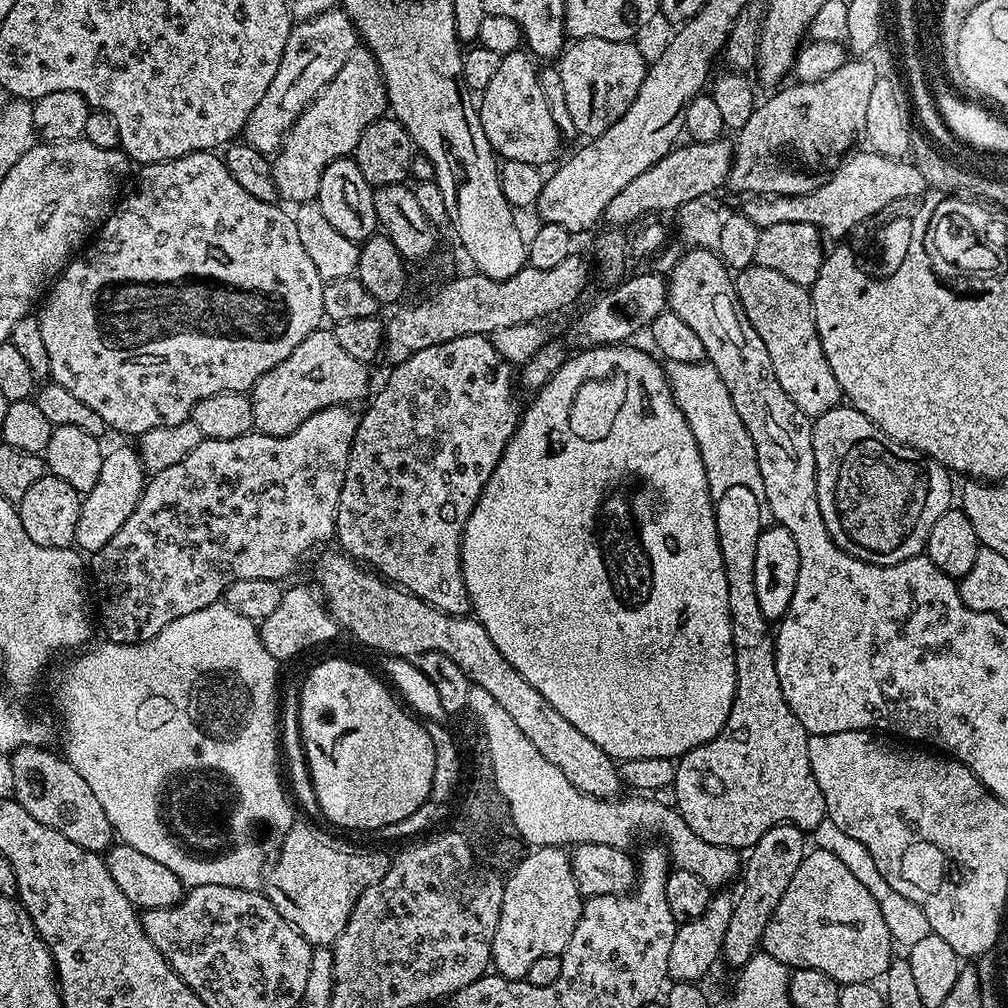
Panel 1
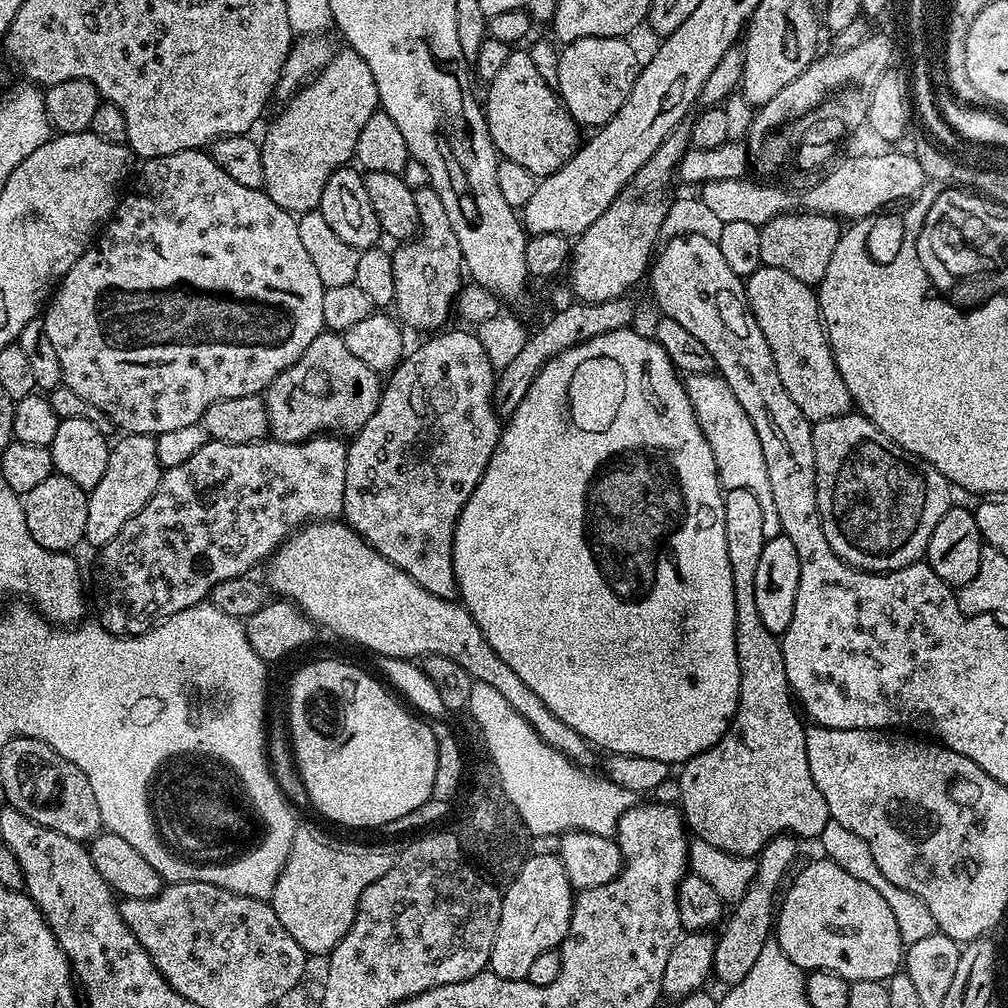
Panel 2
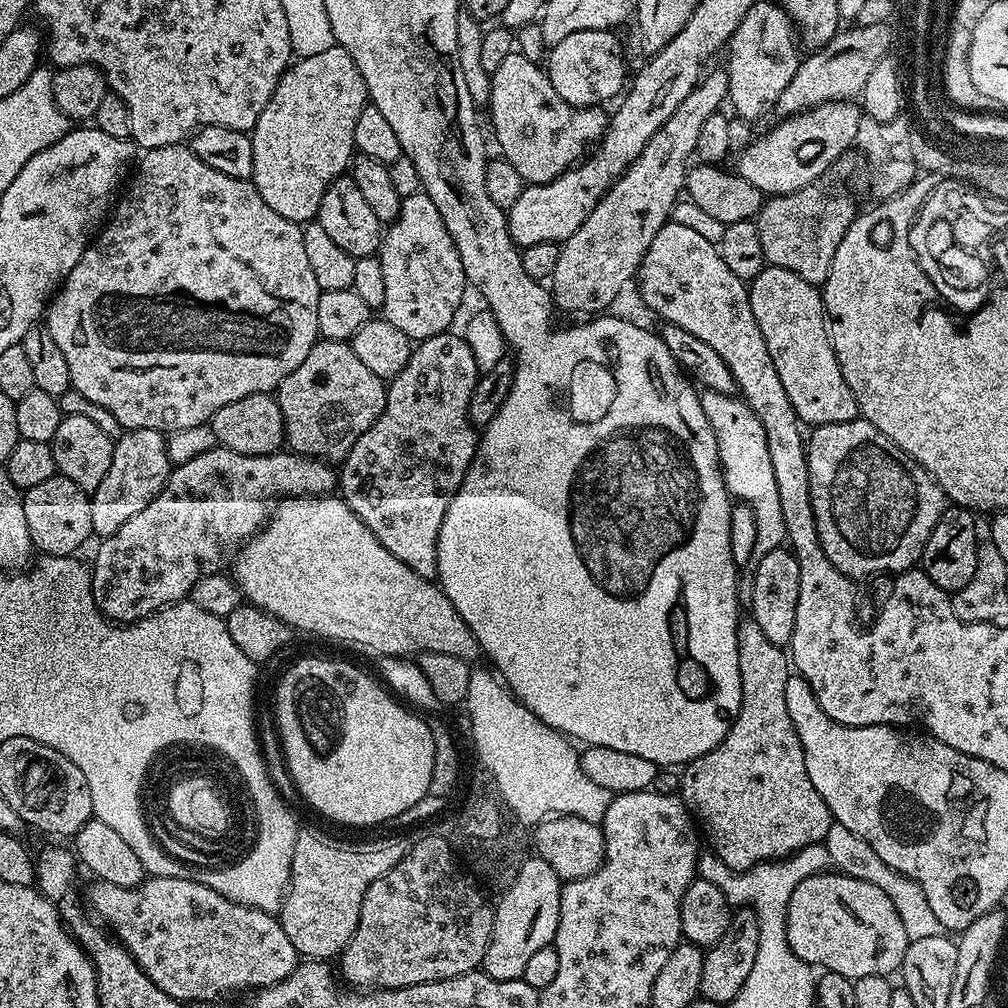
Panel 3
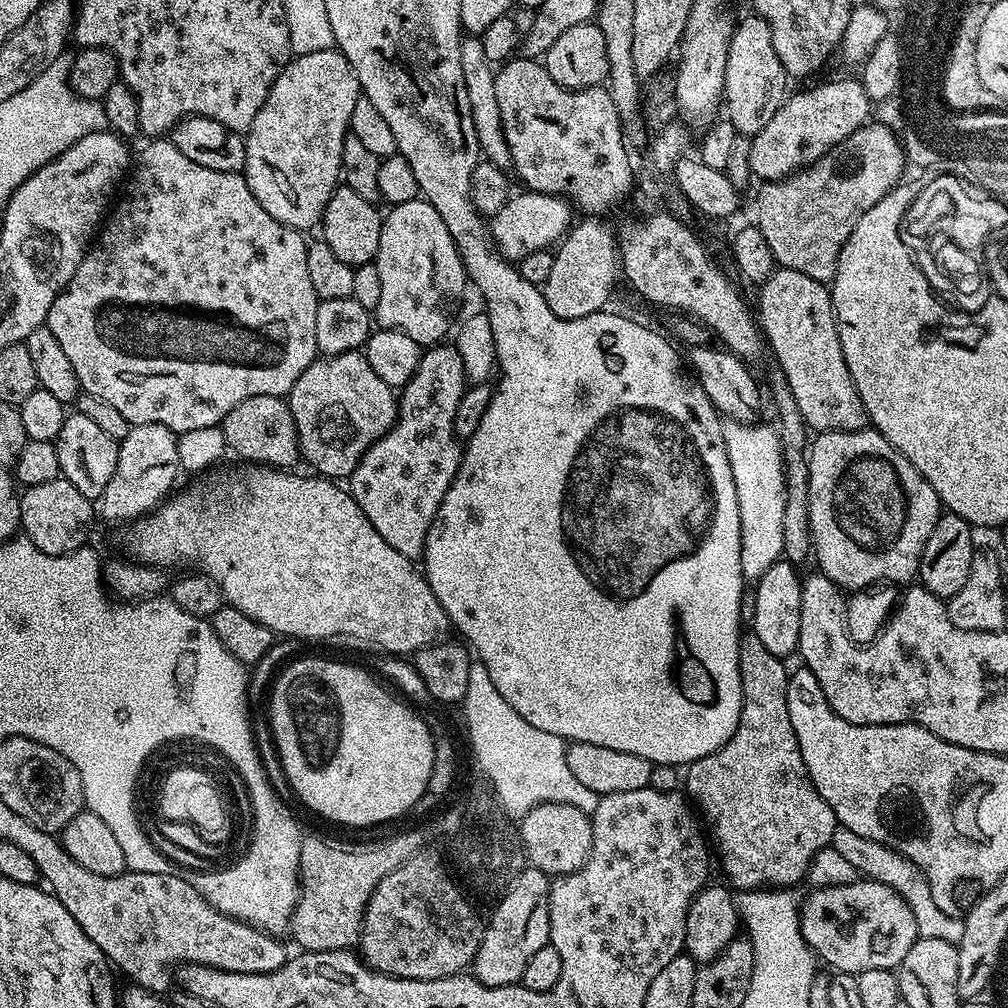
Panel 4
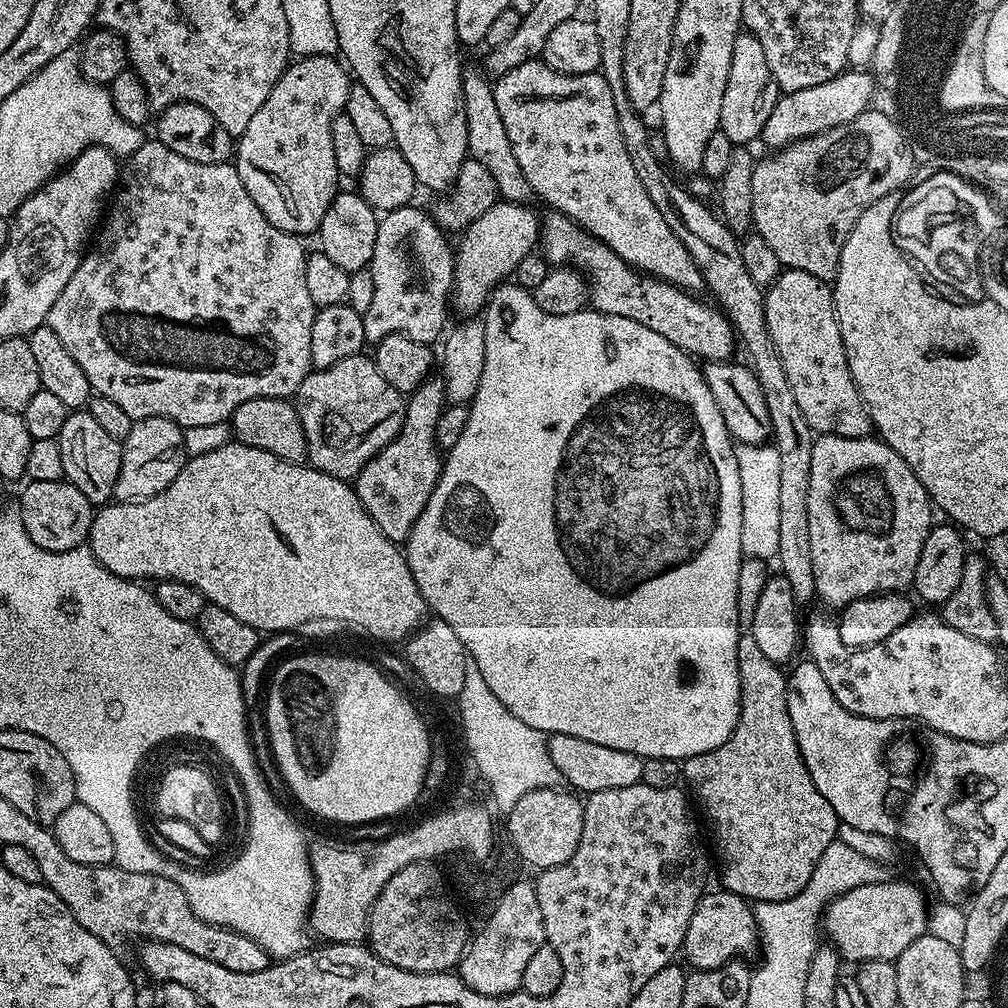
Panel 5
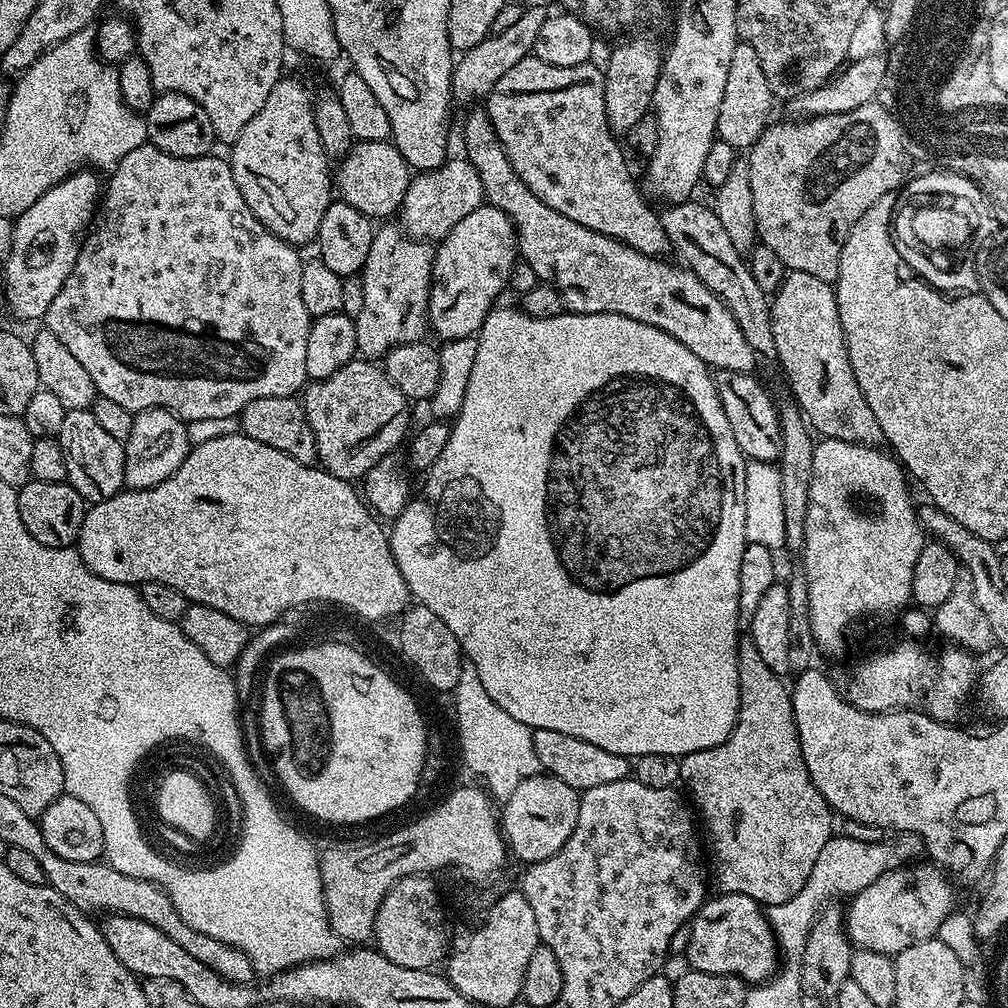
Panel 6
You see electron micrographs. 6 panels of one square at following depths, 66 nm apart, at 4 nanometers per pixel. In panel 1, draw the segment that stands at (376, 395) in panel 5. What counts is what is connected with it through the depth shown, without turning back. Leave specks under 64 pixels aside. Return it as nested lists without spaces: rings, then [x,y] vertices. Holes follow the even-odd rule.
[[[317,330],[302,338],[302,342],[294,346],[294,354],[290,354],[288,360],[262,374],[262,378],[258,378],[251,388],[255,431],[263,436],[294,434],[294,430],[298,430],[298,426],[302,426],[302,422],[306,422],[306,418],[315,412],[335,404],[352,406],[355,400],[369,395],[369,365],[358,362],[358,358],[342,350],[335,331],[324,331]]]

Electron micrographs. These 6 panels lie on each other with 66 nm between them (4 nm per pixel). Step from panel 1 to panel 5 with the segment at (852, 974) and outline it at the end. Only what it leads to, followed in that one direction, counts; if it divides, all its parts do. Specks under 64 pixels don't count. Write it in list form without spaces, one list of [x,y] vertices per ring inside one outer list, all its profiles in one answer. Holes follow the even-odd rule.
[[[889,878],[877,884],[867,884],[858,886],[846,894],[842,894],[833,900],[824,910],[822,917],[823,935],[828,935],[827,943],[840,953],[845,961],[856,960],[863,962],[866,960],[891,960],[895,962],[919,936],[928,932],[928,914],[930,904],[924,901],[924,896],[912,884],[907,884],[904,880]]]

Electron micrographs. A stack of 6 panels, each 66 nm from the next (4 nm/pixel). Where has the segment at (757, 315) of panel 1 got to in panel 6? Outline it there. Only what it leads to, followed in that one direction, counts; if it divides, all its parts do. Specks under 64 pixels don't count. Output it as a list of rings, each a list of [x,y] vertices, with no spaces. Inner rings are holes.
[[[789,271],[770,303],[776,360],[784,367],[784,376],[792,387],[791,399],[799,404],[804,419],[829,440],[883,445],[882,426],[878,426],[878,418],[874,418],[874,410],[870,410],[870,402],[866,402],[850,366],[835,287],[822,278]]]

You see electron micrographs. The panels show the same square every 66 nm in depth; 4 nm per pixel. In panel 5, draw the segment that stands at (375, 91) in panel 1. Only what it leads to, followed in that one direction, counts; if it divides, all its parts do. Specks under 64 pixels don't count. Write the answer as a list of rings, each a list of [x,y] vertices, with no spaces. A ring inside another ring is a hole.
[[[336,56],[293,59],[278,82],[274,82],[274,90],[270,90],[266,102],[262,102],[262,107],[254,113],[254,118],[250,118],[244,133],[235,141],[234,166],[238,170],[238,178],[242,178],[242,186],[246,186],[246,194],[254,198],[258,210],[262,210],[278,230],[286,230],[301,238],[307,237],[307,232],[319,233],[322,218],[326,218],[326,210],[330,210],[342,183],[338,162],[334,162],[330,126],[334,118],[343,113],[351,89],[349,73]]]

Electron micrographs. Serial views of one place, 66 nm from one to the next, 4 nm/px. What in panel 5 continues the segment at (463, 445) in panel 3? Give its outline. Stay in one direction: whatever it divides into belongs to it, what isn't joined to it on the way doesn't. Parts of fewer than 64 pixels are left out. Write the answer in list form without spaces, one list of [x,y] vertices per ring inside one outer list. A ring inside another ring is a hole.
[[[429,378],[407,397],[402,430],[355,478],[354,487],[362,506],[374,518],[386,538],[407,541],[418,514],[426,506],[440,477],[442,449],[436,442],[436,427],[446,407],[444,381]]]

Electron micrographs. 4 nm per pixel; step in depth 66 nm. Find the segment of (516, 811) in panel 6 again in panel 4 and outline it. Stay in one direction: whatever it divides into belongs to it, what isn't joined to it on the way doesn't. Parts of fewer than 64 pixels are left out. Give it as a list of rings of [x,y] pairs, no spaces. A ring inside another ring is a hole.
[[[562,802],[539,804],[525,814],[523,820],[519,822],[519,826],[527,863],[533,868],[547,872],[549,877],[565,876],[574,870],[578,870],[587,862],[592,849],[592,821],[589,813],[578,810],[578,806],[563,804]]]

